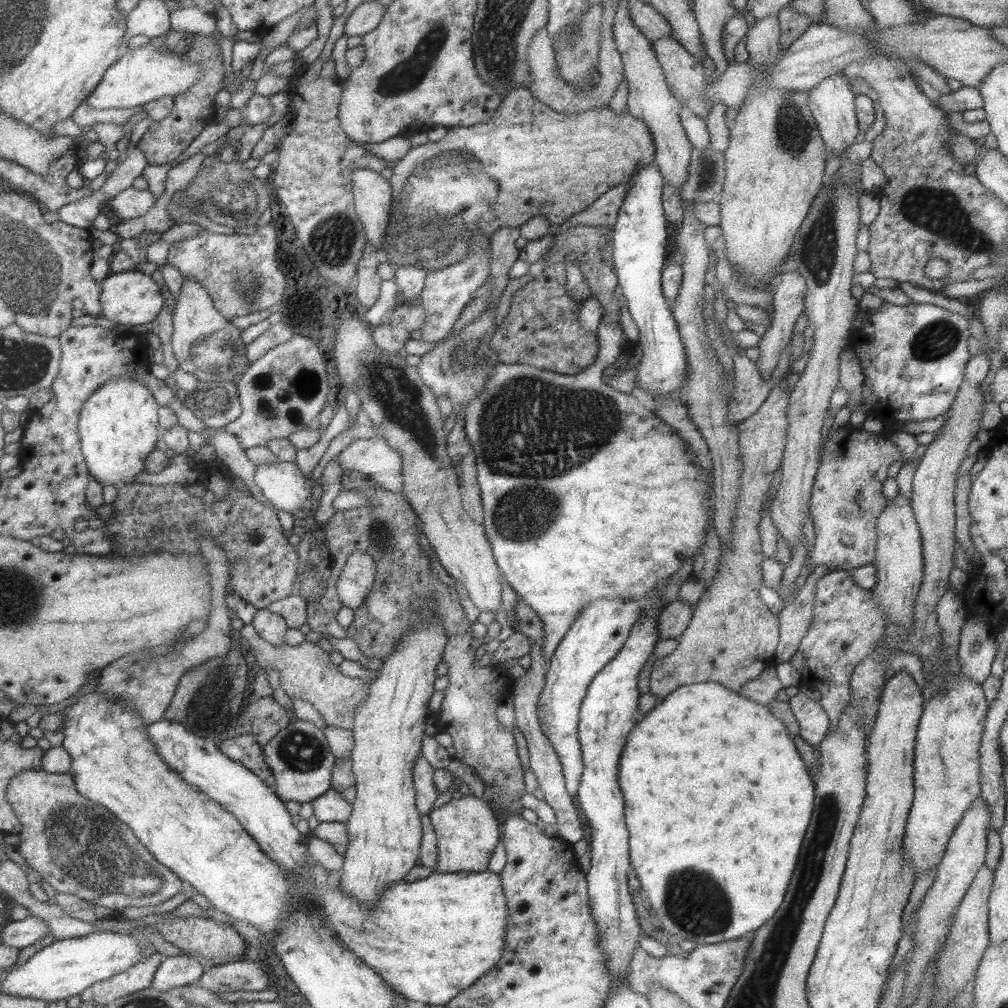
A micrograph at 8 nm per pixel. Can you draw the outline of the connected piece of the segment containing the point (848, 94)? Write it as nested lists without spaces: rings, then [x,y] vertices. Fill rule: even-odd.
[[[841,73],[822,80],[817,86],[807,90],[808,107],[816,122],[824,147],[833,154],[845,157],[842,153],[846,146],[851,145],[857,136],[857,121],[853,106],[854,94],[848,85],[849,77]]]

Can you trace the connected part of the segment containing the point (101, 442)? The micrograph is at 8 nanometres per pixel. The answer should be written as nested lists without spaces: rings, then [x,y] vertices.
[[[114,376],[89,397],[80,417],[80,433],[82,451],[88,461],[88,473],[102,485],[114,484],[120,486],[134,482],[134,476],[145,471],[148,455],[151,454],[157,442],[158,407],[151,389],[139,380],[129,376]]]

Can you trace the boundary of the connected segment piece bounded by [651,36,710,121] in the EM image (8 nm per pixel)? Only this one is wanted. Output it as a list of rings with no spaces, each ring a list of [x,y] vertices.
[[[670,36],[658,38],[651,44],[672,95],[699,120],[705,121],[710,108],[704,101],[708,77],[702,64]]]

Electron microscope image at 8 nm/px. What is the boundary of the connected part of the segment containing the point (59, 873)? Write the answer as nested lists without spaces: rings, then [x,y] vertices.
[[[45,770],[21,772],[9,784],[8,796],[13,811],[24,825],[24,830],[19,834],[19,852],[57,894],[73,894],[89,901],[90,905],[120,910],[125,906],[153,906],[182,891],[183,882],[173,871],[155,860],[127,825],[103,806],[81,795],[72,774],[54,774]]]

